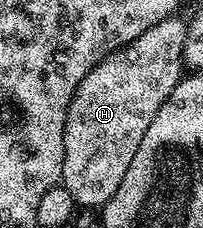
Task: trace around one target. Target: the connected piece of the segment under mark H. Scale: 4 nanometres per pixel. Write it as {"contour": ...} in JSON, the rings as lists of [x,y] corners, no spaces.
{"contour":[[[172,17],[165,21],[157,21],[141,37],[137,37],[129,45],[114,51],[105,57],[88,75],[85,76],[74,98],[67,109],[67,124],[63,130],[65,137],[65,161],[63,162],[63,178],[61,185],[73,193],[76,204],[83,209],[99,209],[117,193],[117,185],[125,178],[125,172],[137,154],[141,145],[141,137],[145,137],[145,129],[157,117],[157,109],[165,105],[169,93],[173,93],[179,80],[185,75],[183,50],[187,37],[187,23]]]}

